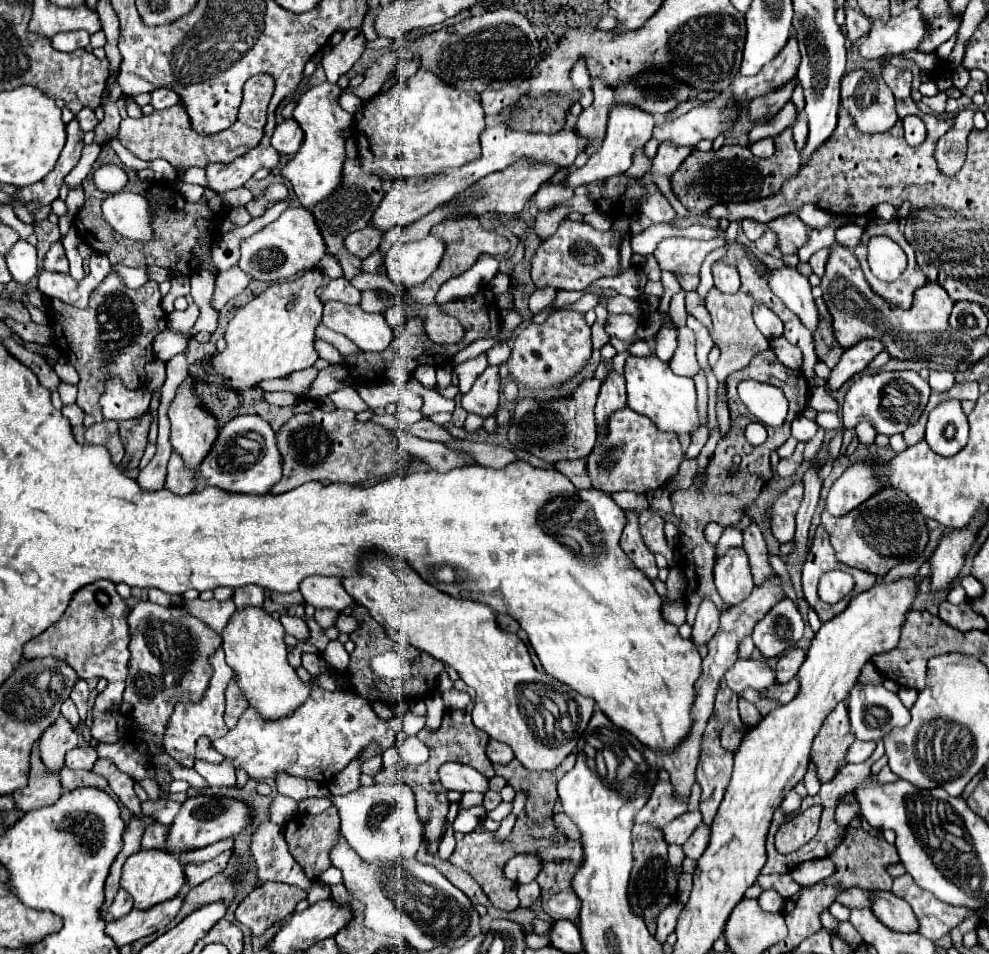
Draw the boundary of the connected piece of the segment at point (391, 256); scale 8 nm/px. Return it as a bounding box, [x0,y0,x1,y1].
[384,234,442,292]

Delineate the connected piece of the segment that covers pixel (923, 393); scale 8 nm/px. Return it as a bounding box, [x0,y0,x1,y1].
[842,370,930,434]

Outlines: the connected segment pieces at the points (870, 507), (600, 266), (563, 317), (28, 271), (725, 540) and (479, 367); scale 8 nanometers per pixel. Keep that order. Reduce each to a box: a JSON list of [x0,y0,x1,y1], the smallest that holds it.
[[822,490,928,576],[532,220,622,290],[506,310,590,394],[6,240,38,284],[716,528,742,558],[454,354,488,394]]

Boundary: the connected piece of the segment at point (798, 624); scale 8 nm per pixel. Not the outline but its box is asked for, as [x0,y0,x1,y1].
[752,598,804,658]

